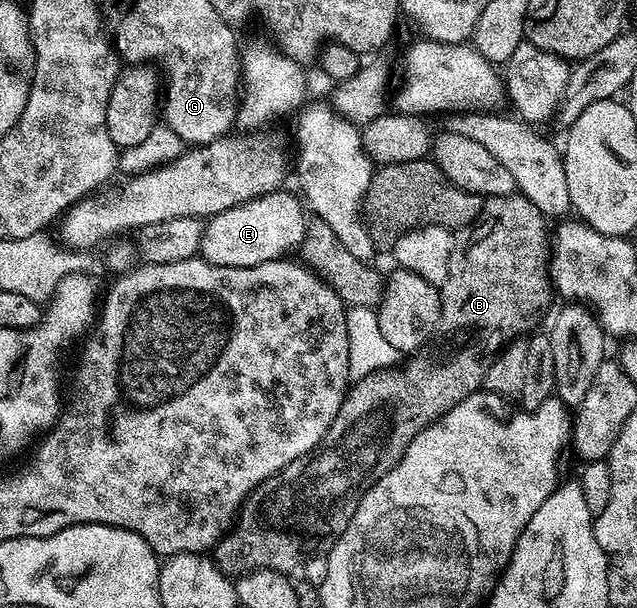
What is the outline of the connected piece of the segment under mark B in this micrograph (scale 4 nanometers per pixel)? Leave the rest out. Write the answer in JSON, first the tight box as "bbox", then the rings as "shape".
{"bbox":[213,193,553,576],"shape":[[[521,193],[514,194],[498,194],[495,198],[486,199],[483,203],[483,210],[477,216],[477,220],[470,226],[464,226],[462,230],[455,234],[455,243],[449,252],[449,276],[443,281],[439,299],[441,300],[441,312],[439,313],[439,321],[435,334],[435,339],[428,346],[420,345],[414,351],[415,355],[402,364],[396,365],[389,370],[374,370],[369,376],[358,379],[348,389],[347,395],[343,398],[341,408],[337,412],[337,416],[333,420],[333,424],[329,424],[329,428],[317,445],[309,451],[305,456],[301,456],[297,460],[293,460],[293,464],[289,464],[283,470],[265,480],[256,490],[251,493],[243,507],[239,509],[239,513],[231,527],[223,539],[213,548],[213,561],[224,574],[228,576],[238,576],[246,574],[249,570],[278,570],[280,572],[290,571],[290,566],[294,564],[295,557],[302,548],[305,555],[311,556],[316,552],[326,552],[341,536],[341,532],[345,532],[345,528],[349,524],[349,520],[353,520],[353,512],[357,512],[357,504],[361,500],[363,493],[369,489],[377,480],[381,480],[381,476],[385,476],[387,470],[391,470],[401,460],[401,456],[405,452],[405,448],[409,448],[409,444],[413,440],[413,436],[417,436],[426,426],[436,422],[445,412],[449,412],[449,408],[453,408],[457,404],[461,404],[461,400],[465,400],[470,394],[476,393],[482,387],[483,377],[489,368],[489,364],[503,351],[504,346],[512,340],[522,339],[524,336],[530,335],[536,329],[535,326],[543,318],[543,313],[551,306],[551,294],[553,298],[553,287],[551,284],[551,243],[549,237],[548,219],[541,213],[531,201]]]}

